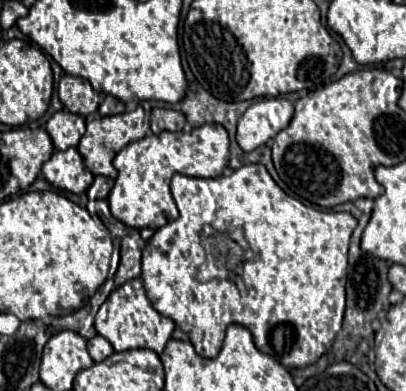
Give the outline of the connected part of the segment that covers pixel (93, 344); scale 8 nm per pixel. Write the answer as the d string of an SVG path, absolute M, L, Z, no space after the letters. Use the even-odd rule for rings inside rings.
M94 336L94 338L88 340L88 352L90 352L94 362L102 362L104 358L108 358L114 352L114 348L112 348L112 344L106 338Z

